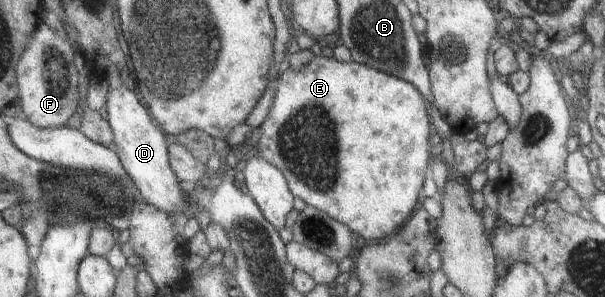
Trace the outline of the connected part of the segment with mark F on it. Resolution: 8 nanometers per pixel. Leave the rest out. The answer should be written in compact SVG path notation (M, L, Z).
M42 19L39 28L30 37L29 47L22 55L17 68L23 112L36 126L64 127L78 112L80 68L76 68L74 56L76 48L70 44L69 37L60 36L52 26L48 25L48 19Z

